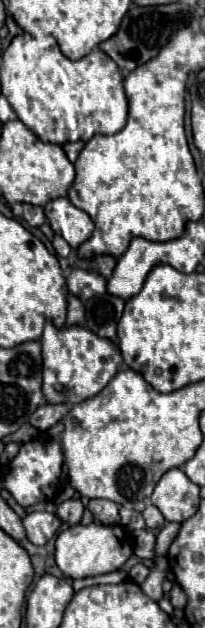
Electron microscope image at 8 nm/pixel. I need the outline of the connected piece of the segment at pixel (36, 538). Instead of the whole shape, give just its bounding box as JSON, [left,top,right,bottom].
[22,512,62,546]

